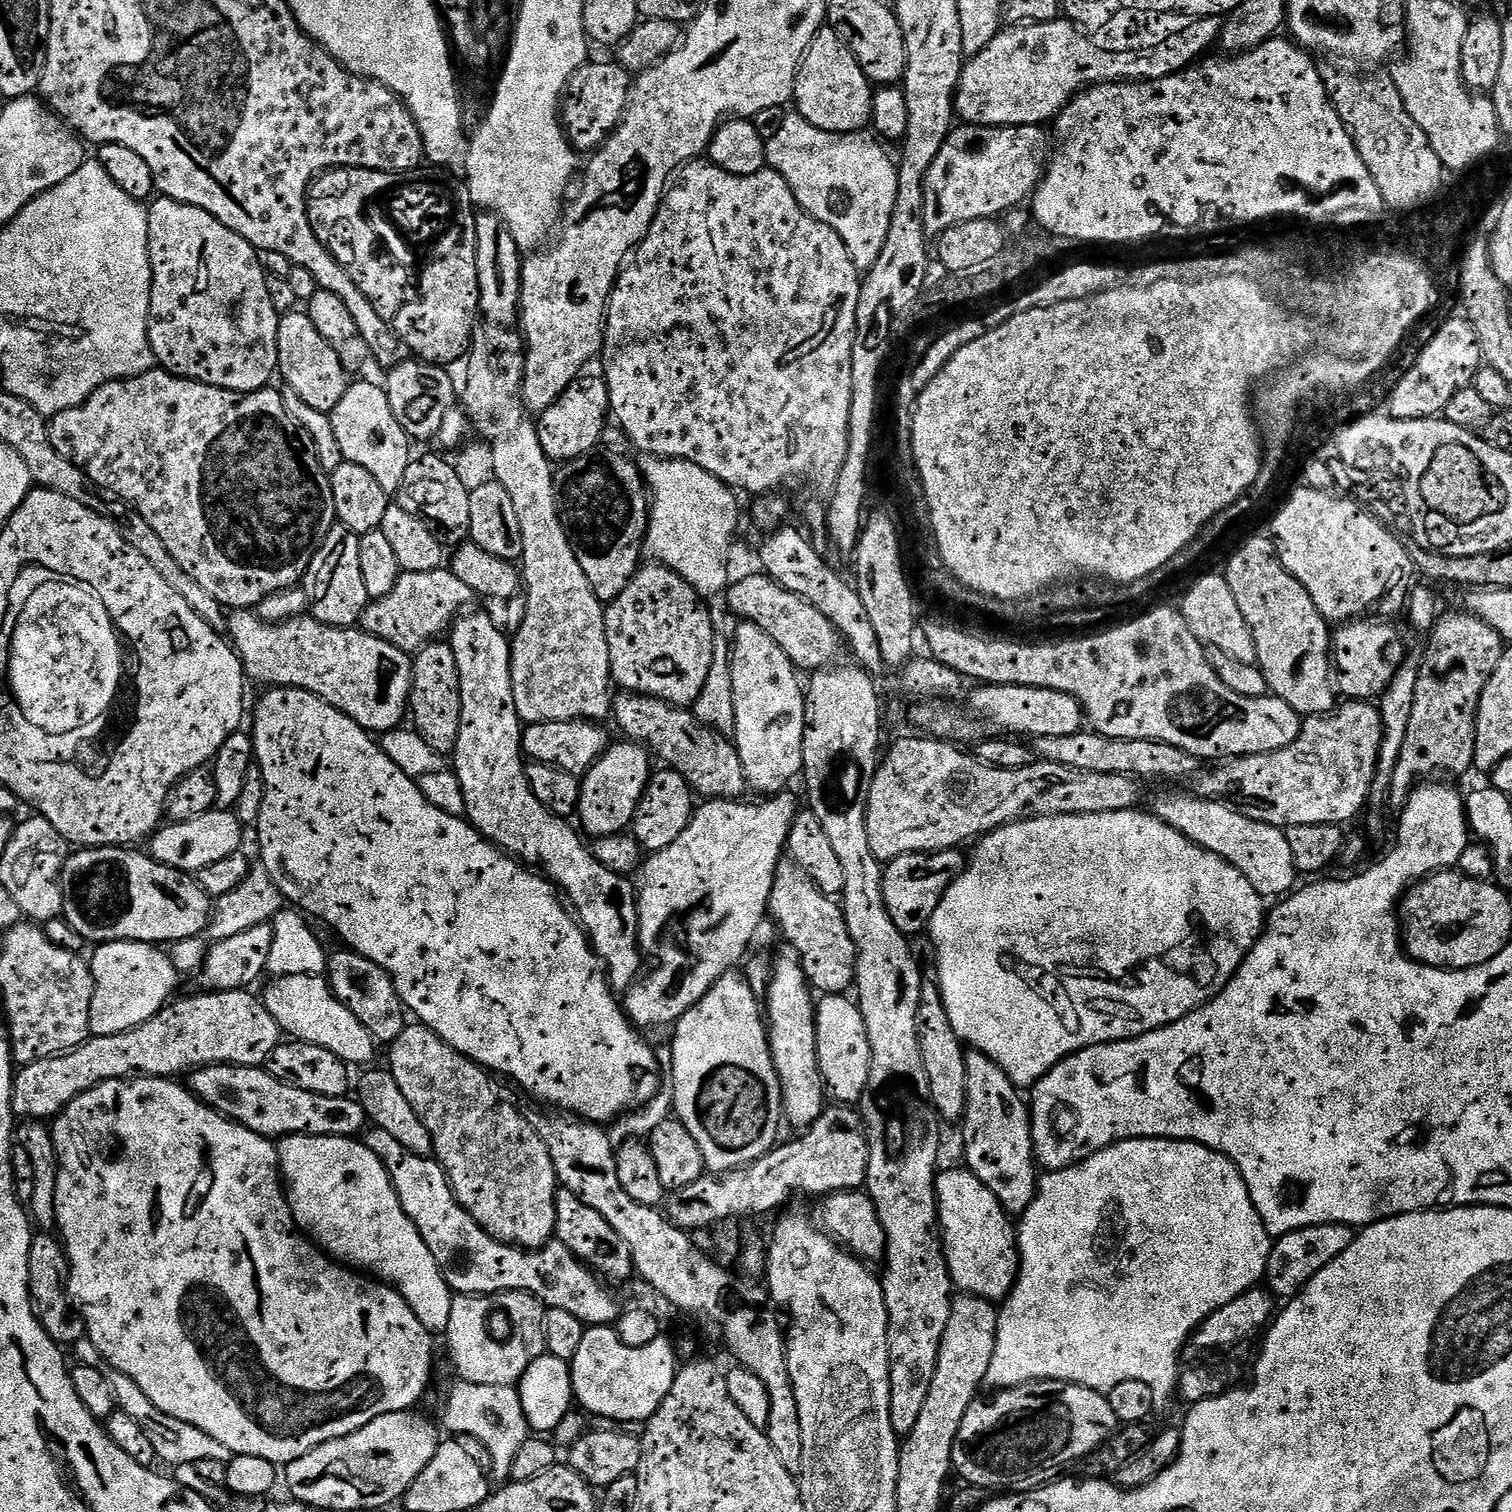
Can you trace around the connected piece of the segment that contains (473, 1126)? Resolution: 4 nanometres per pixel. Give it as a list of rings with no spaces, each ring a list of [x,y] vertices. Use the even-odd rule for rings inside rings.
[[[412,1022],[404,1027],[402,1034],[398,1034],[398,1038],[392,1041],[387,1052],[387,1071],[392,1073],[394,1082],[398,1082],[398,1090],[402,1090],[406,1102],[410,1102],[410,1106],[414,1106],[414,1114],[418,1114],[418,1118],[422,1118],[422,1126],[426,1126],[426,1130],[430,1130],[434,1158],[444,1167],[444,1172],[448,1176],[449,1182],[452,1183],[452,1192],[456,1195],[456,1201],[472,1215],[474,1222],[482,1225],[501,1244],[514,1244],[518,1248],[531,1250],[533,1248],[542,1248],[545,1244],[549,1243],[556,1235],[556,1193],[558,1191],[558,1181],[556,1179],[556,1171],[554,1170],[554,1162],[550,1162],[550,1150],[546,1150],[546,1142],[542,1142],[542,1138],[538,1138],[538,1134],[534,1130],[532,1123],[528,1121],[527,1115],[523,1111],[520,1113],[500,1093],[499,1086],[495,1084],[497,1081],[485,1069],[475,1064],[473,1060],[465,1058],[463,1054],[458,1050],[454,1050],[446,1042],[442,1042],[442,1038],[438,1038],[438,1034],[434,1034],[422,1023]]]

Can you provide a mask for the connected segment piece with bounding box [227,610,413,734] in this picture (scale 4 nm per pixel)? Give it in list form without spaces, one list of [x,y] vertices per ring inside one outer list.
[[[252,610],[233,611],[228,616],[227,635],[240,656],[245,677],[249,681],[268,684],[264,686],[305,688],[342,714],[354,718],[358,726],[373,734],[391,732],[405,723],[409,711],[408,699],[412,693],[413,657],[382,638],[371,636],[359,627],[331,628],[313,620],[308,614],[296,616],[293,620],[283,620],[280,624],[269,624]]]

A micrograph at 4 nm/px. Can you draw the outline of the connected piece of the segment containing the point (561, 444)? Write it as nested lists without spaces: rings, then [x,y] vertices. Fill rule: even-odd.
[[[581,375],[573,384],[550,405],[545,412],[539,413],[536,433],[538,442],[553,462],[573,460],[582,454],[593,451],[604,436],[604,427],[610,424],[608,407],[608,384],[603,375]]]

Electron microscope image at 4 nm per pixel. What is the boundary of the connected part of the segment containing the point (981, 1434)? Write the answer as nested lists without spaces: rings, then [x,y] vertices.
[[[1032,1380],[1029,1384],[1001,1388],[991,1394],[993,1396],[977,1395],[976,1400],[970,1402],[954,1438],[952,1466],[955,1475],[960,1475],[963,1483],[973,1488],[1023,1489],[1027,1485],[1024,1483],[1034,1479],[1039,1472],[1052,1472],[1093,1455],[1118,1430],[1107,1395],[1081,1384],[1068,1384],[1064,1380]]]

